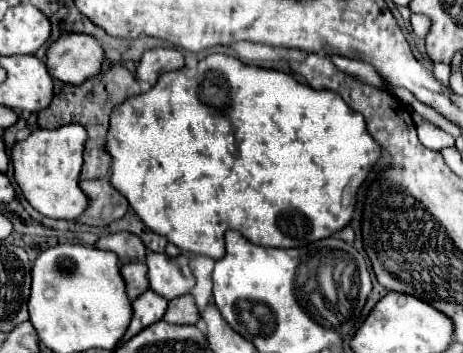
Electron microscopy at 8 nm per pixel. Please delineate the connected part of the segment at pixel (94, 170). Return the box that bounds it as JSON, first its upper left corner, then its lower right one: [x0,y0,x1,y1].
[37,65,139,179]

